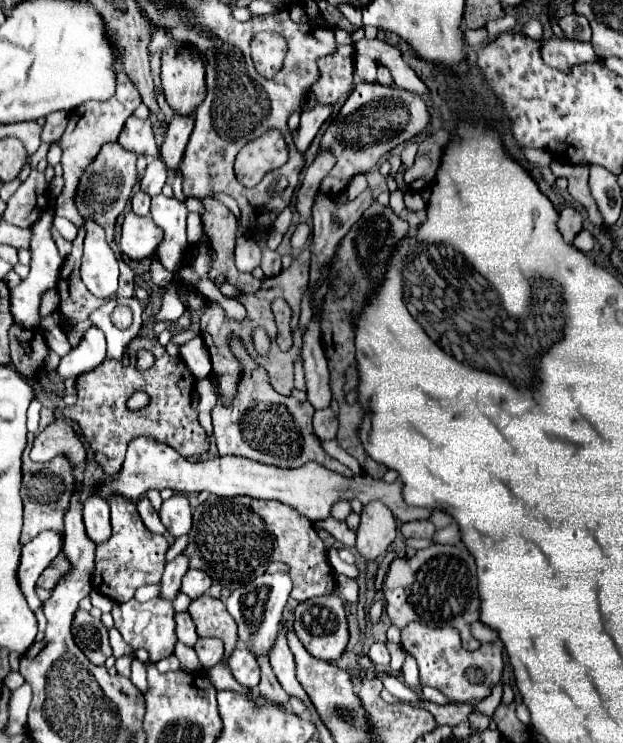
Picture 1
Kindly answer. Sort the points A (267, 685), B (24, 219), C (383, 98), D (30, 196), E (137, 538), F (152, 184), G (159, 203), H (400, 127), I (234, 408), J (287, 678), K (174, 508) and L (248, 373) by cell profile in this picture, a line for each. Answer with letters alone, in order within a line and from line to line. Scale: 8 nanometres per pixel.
A
B D
C H
E
F
G
I L
J
K

